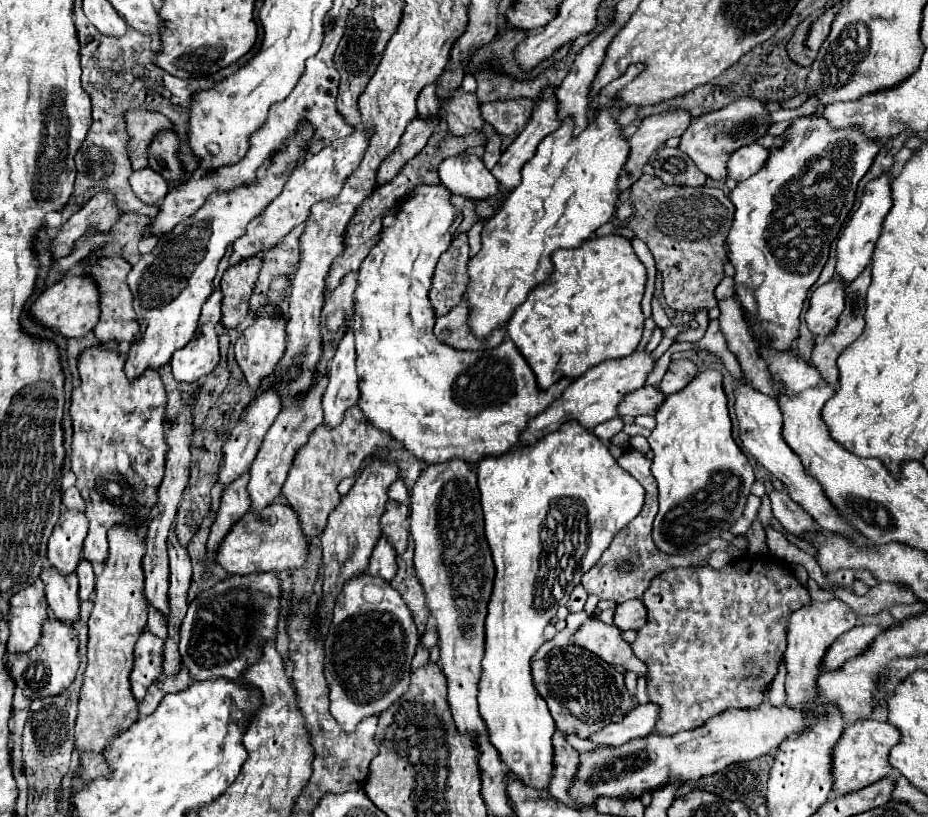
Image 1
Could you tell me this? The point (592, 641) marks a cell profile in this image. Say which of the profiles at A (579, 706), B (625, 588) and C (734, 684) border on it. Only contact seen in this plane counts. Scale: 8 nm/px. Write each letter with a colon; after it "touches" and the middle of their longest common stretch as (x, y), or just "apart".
A: touches (606, 662)
B: apart
C: touches (639, 659)

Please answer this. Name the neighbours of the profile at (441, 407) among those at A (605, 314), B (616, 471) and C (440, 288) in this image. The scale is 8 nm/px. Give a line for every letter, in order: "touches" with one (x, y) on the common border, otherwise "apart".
A: touches (531, 367)
B: touches (500, 454)
C: touches (432, 278)

